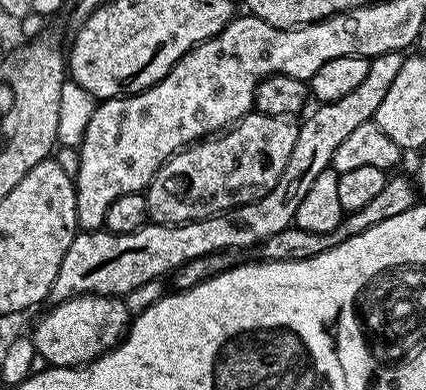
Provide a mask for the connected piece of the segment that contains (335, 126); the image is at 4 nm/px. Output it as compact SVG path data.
M401 51L378 55L370 60L368 74L364 76L364 82L357 89L352 89L352 93L340 97L340 101L315 106L315 111L312 112L313 110L311 110L301 120L298 136L296 137L296 149L292 149L292 157L288 157L288 165L284 165L284 173L280 173L280 181L276 185L276 189L272 189L272 193L268 193L260 201L233 207L233 209L225 211L222 215L213 215L207 219L200 219L197 223L174 223L169 227L163 223L147 222L145 227L132 233L117 235L108 230L99 229L97 231L82 231L75 235L72 245L68 245L68 253L64 253L64 261L60 261L60 273L56 273L56 281L52 285L48 296L49 302L51 304L62 303L65 299L71 299L77 295L117 295L125 297L132 290L143 290L146 287L145 283L150 283L153 279L160 278L161 275L167 274L166 276L169 276L196 257L204 257L217 251L239 253L238 251L244 250L245 247L257 248L268 237L274 237L276 233L280 233L285 227L291 226L294 222L296 209L300 206L301 199L304 198L304 193L308 193L312 181L316 181L316 177L320 177L320 173L324 173L324 169L330 166L336 149L340 149L341 143L359 125L364 125L373 120L376 109L380 109L392 81L396 81L396 76L400 74L400 65L403 58L404 55Z

